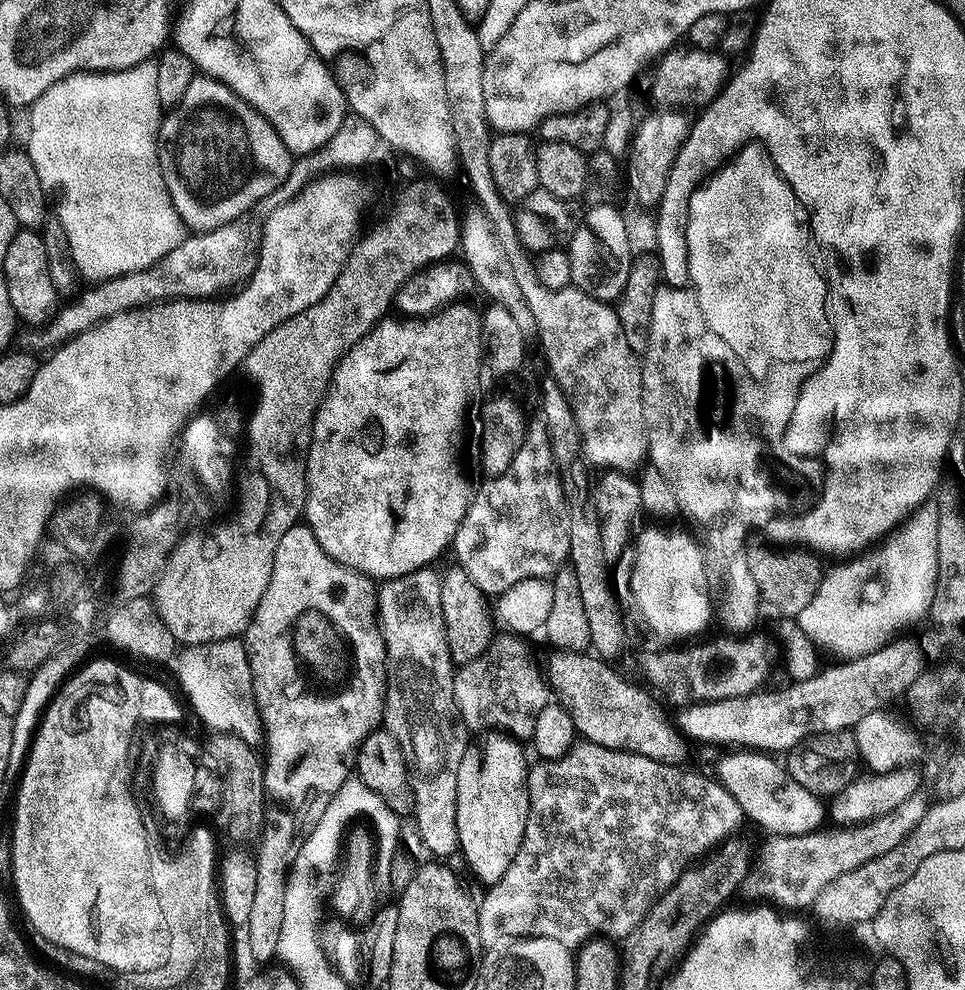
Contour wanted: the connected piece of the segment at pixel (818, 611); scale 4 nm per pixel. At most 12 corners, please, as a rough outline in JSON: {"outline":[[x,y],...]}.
{"outline":[[936,506],[823,573],[798,623],[854,660],[932,611]]}

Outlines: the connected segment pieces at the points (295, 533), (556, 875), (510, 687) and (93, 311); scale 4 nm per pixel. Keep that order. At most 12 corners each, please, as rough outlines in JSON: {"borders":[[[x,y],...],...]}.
{"borders":[[[297,522],[242,639],[265,827],[246,925],[277,959],[292,863],[381,727],[373,577]],[[581,739],[528,770],[485,949],[620,942],[745,823]],[[516,634],[455,669],[469,729],[521,742],[550,684]],[[244,222],[185,235],[85,287],[43,327],[59,346],[134,308],[202,300],[256,269]]]}

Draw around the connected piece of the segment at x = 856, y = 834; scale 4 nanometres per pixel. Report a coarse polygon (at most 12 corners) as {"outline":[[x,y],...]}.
{"outline":[[912,794],[859,828],[774,836],[743,891],[809,909],[894,850],[930,807]]}

